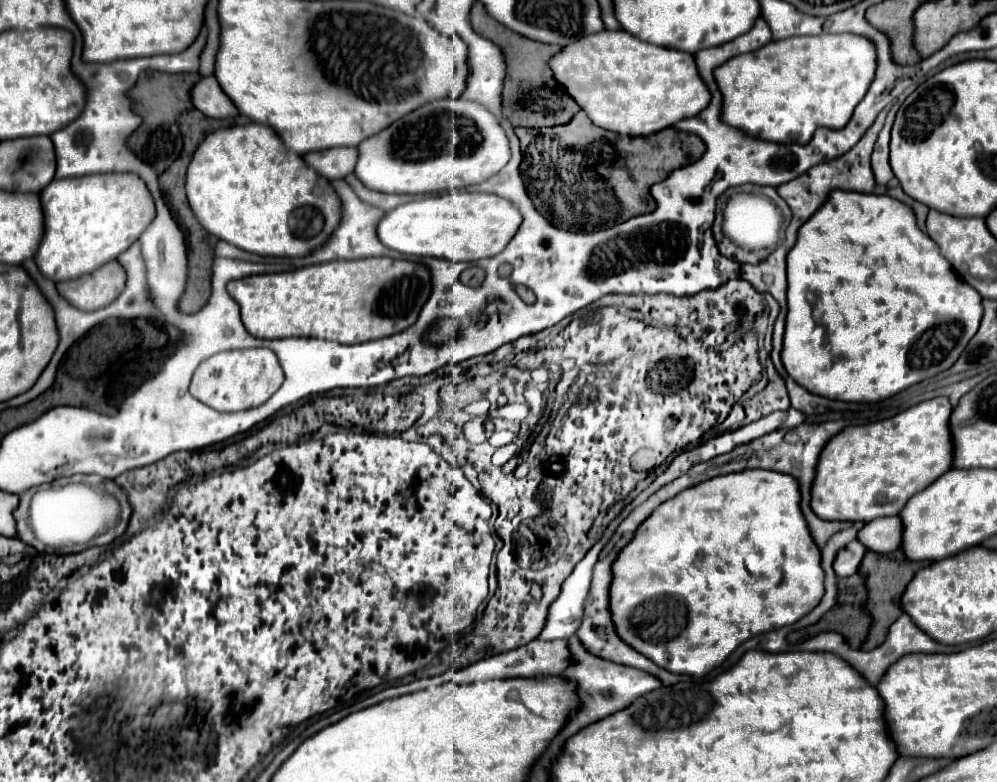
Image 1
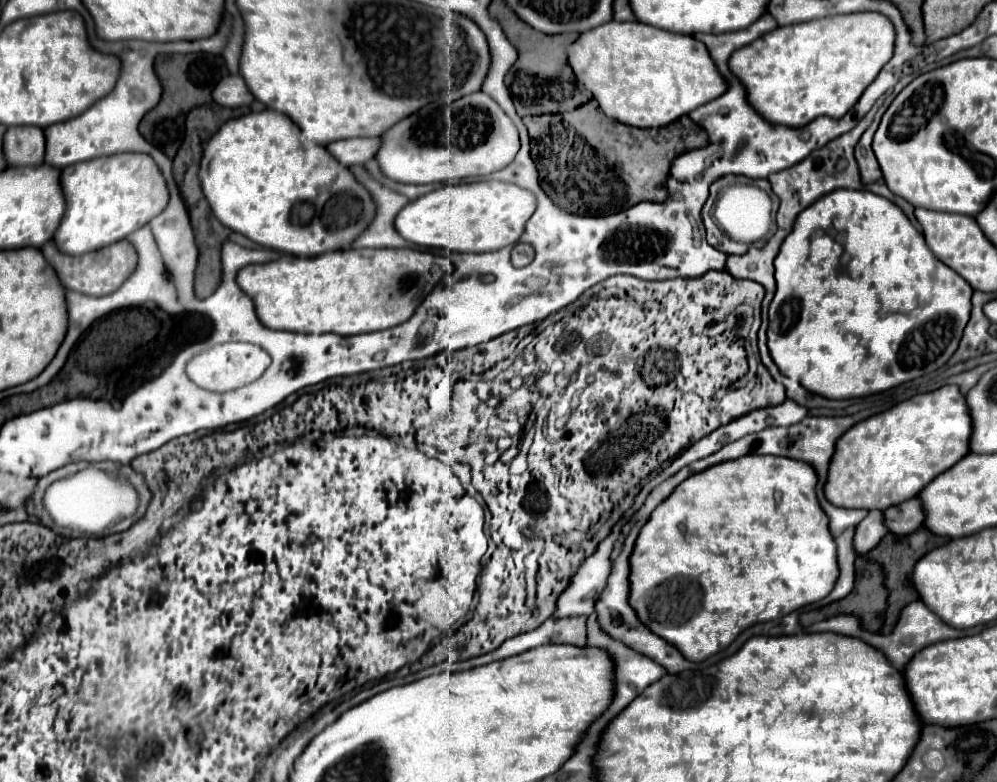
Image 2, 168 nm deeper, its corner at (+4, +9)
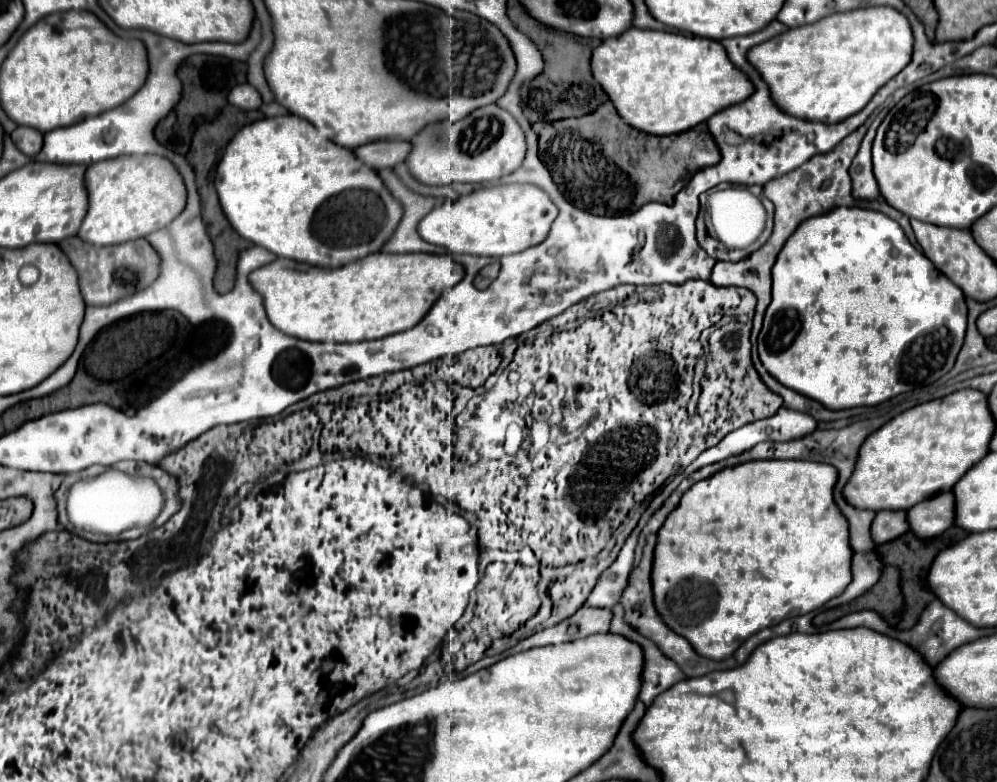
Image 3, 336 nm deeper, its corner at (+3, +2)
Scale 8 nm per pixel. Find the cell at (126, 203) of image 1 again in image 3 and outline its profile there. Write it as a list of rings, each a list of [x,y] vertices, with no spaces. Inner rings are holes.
[[[158,154],[118,156],[96,162],[86,172],[86,188],[90,198],[88,214],[78,236],[96,246],[122,244],[138,240],[166,228],[186,208],[186,186],[176,166]]]

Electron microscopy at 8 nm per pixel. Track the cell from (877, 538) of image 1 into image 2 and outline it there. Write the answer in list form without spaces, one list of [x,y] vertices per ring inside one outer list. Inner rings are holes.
[[[909,499],[901,505],[893,505],[883,511],[885,527],[893,535],[909,535],[917,531],[923,523],[923,509],[919,499]]]

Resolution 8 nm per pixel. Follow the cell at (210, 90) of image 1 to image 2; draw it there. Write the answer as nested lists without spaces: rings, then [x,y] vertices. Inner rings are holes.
[[[225,75],[211,91],[211,97],[215,103],[223,107],[241,107],[249,105],[253,101],[253,95],[245,87],[243,79],[239,75]]]

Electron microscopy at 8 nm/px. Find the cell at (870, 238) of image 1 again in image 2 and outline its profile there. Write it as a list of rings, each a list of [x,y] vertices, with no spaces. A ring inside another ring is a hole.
[[[835,189],[829,195],[821,197],[821,201],[815,201],[813,205],[809,205],[809,209],[801,211],[801,217],[797,217],[793,231],[789,233],[789,237],[785,237],[781,251],[775,259],[775,279],[777,279],[777,293],[771,301],[769,329],[767,329],[767,337],[769,337],[767,345],[769,345],[771,357],[785,377],[799,381],[811,393],[823,395],[827,399],[867,397],[867,395],[887,391],[905,381],[917,379],[921,375],[927,375],[939,369],[957,351],[957,345],[963,337],[963,329],[971,313],[971,295],[973,295],[971,285],[961,275],[953,273],[953,269],[945,267],[943,261],[939,261],[933,255],[933,251],[925,243],[923,233],[919,233],[911,225],[911,221],[895,203],[871,191],[849,191],[849,189],[837,191]]]

